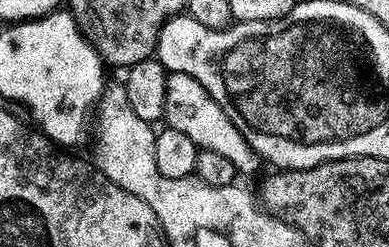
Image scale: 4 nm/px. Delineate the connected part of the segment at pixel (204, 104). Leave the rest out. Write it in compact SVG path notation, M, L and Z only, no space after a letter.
M172 72L167 81L167 101L165 102L164 122L171 129L179 129L179 133L187 133L191 141L195 141L198 149L211 153L223 153L223 157L231 160L231 165L242 175L253 175L263 166L263 160L251 145L235 129L231 117L223 113L223 109L210 97L207 89L195 81L195 77L187 77L187 73Z

